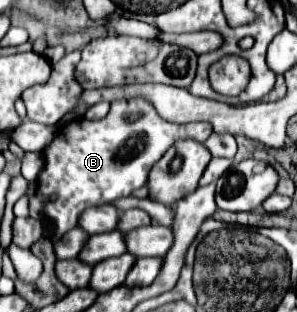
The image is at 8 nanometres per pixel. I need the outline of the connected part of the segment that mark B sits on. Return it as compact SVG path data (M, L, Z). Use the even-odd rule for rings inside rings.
M144 98L114 100L106 120L76 118L68 122L44 150L44 168L38 176L36 190L36 194L44 198L44 218L52 222L52 242L58 242L62 234L76 228L78 218L86 208L110 204L142 188L150 168L178 138L184 138L184 134L204 142L212 134L212 126L208 122L170 124L162 120L154 106ZM130 112L142 112L142 118L138 122L126 122L124 116ZM54 192L58 198L52 202L50 196Z

